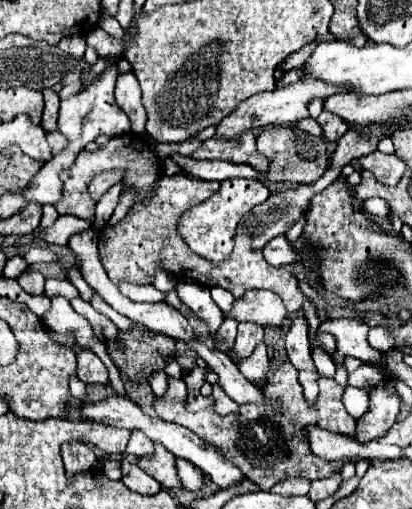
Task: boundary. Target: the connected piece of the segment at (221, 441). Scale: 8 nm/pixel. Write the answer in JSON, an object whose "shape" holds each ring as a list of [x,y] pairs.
{"shape":[[[286,361],[284,365],[280,365],[274,371],[272,379],[268,381],[266,387],[262,387],[262,391],[268,393],[270,397],[280,399],[280,403],[286,411],[272,411],[264,405],[250,405],[250,413],[246,413],[248,419],[242,419],[242,411],[246,411],[246,409],[240,409],[238,413],[234,413],[234,417],[232,415],[212,417],[212,413],[214,413],[212,407],[202,409],[198,413],[190,413],[184,405],[184,399],[186,399],[184,379],[172,379],[172,377],[168,377],[166,393],[162,397],[154,397],[152,405],[160,419],[174,421],[174,423],[180,423],[180,425],[192,429],[204,443],[216,447],[224,459],[234,463],[250,481],[260,485],[260,489],[268,491],[274,483],[290,479],[290,477],[304,477],[310,481],[324,479],[324,477],[330,477],[334,471],[342,469],[344,461],[324,461],[324,459],[320,459],[320,457],[316,459],[316,455],[312,455],[312,451],[308,449],[308,443],[304,441],[302,427],[324,425],[324,429],[328,429],[328,431],[338,431],[338,433],[354,437],[356,421],[346,413],[346,409],[342,405],[344,387],[334,385],[328,379],[320,379],[318,403],[308,405],[302,397],[302,389],[300,389],[294,365],[290,361]]]}

